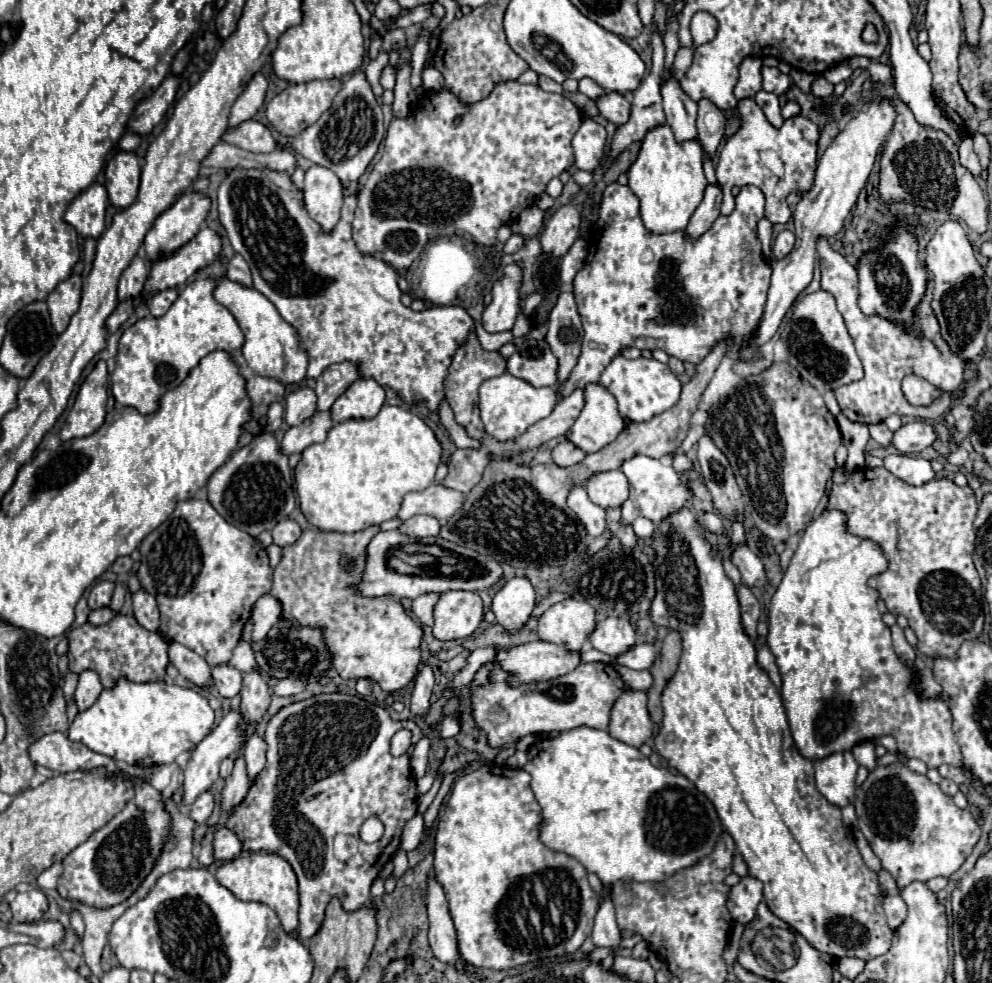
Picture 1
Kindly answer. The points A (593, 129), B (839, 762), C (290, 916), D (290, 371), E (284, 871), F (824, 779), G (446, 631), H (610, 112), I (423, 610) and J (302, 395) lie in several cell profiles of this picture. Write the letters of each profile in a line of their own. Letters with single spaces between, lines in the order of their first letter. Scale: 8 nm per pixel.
A
B F
C E
D
G
H
I
J

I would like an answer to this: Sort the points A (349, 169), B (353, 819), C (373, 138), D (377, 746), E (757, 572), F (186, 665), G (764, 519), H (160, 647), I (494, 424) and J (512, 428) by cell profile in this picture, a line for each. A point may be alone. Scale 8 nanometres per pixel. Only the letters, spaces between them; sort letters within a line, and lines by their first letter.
A C
B D
E
F
G
H
I J

